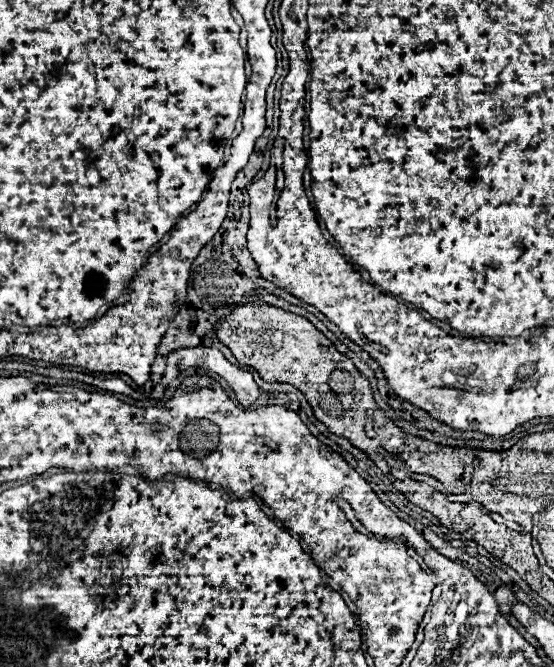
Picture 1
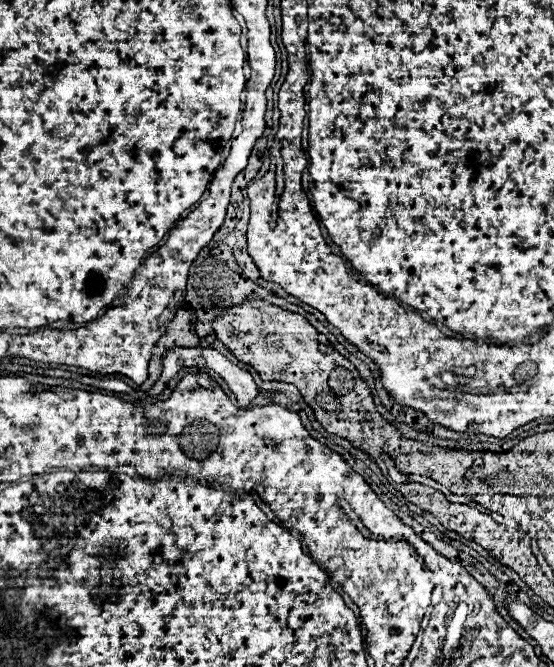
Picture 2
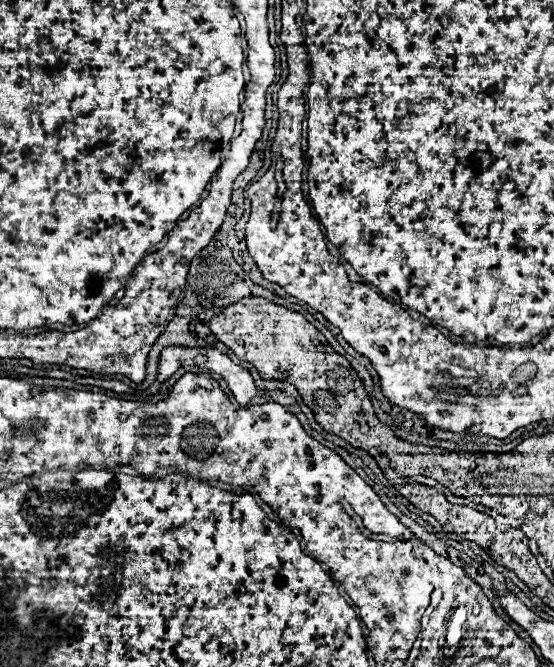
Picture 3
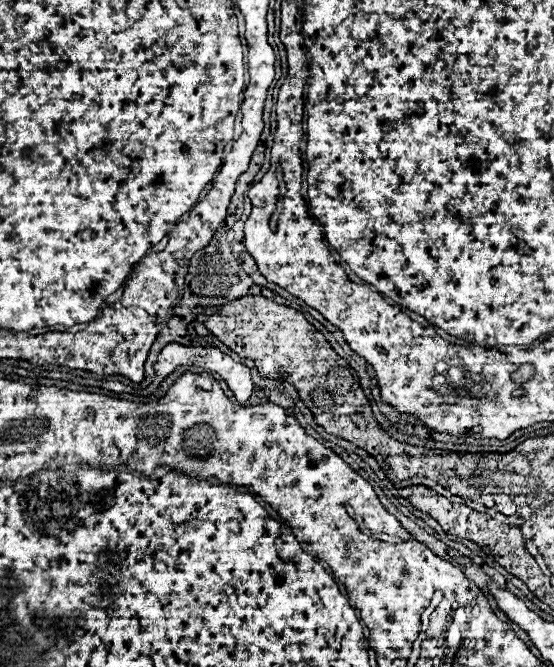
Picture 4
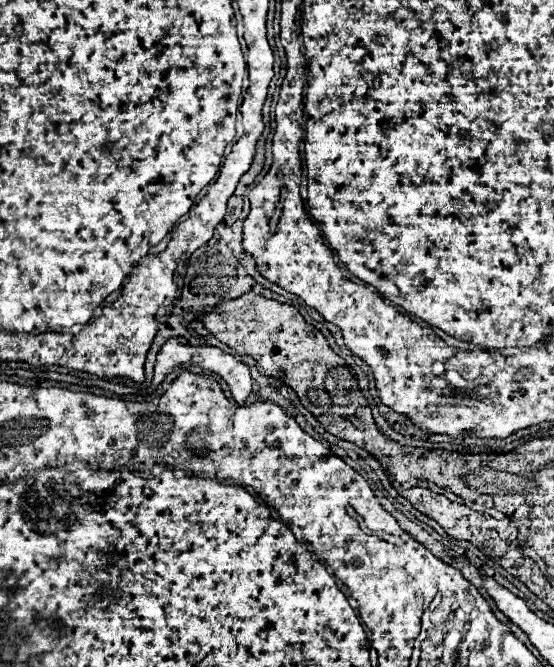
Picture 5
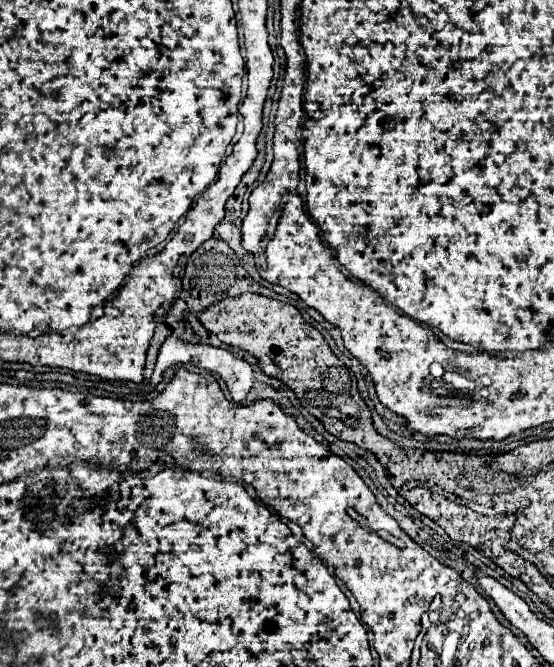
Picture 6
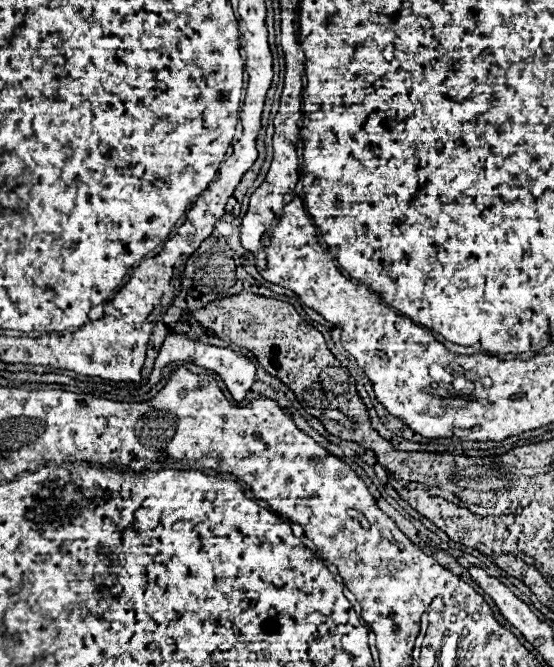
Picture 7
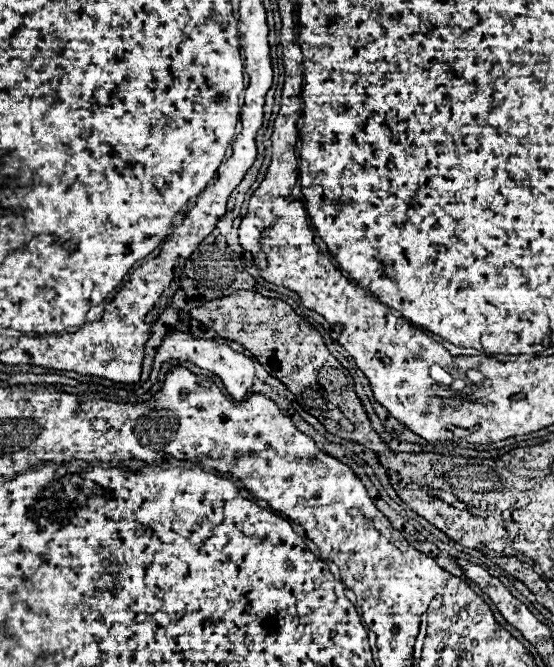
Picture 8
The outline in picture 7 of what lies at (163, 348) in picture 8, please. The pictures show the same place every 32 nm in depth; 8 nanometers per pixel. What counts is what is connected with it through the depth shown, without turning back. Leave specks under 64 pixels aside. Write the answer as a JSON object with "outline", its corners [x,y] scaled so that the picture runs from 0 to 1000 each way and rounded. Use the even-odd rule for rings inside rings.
{"outline":[[[303,501],[300,510],[296,510],[296,516],[289,519],[285,534],[282,534],[278,555],[274,555],[274,561],[271,561],[271,579],[278,579],[282,573],[289,573],[289,555],[292,555],[300,546],[307,546],[307,543],[350,543],[354,549],[361,549],[361,552],[368,552],[368,555],[390,558],[390,561],[404,570],[412,588],[419,591],[419,597],[422,597],[426,603],[440,600],[440,594],[451,588],[451,582],[455,582],[455,576],[458,576],[458,558],[462,558],[462,552],[458,552],[458,546],[455,546],[444,534],[426,531],[426,528],[415,525],[415,522],[383,519],[383,516],[372,516],[372,513],[350,513],[350,510],[336,507],[332,501]]]}

